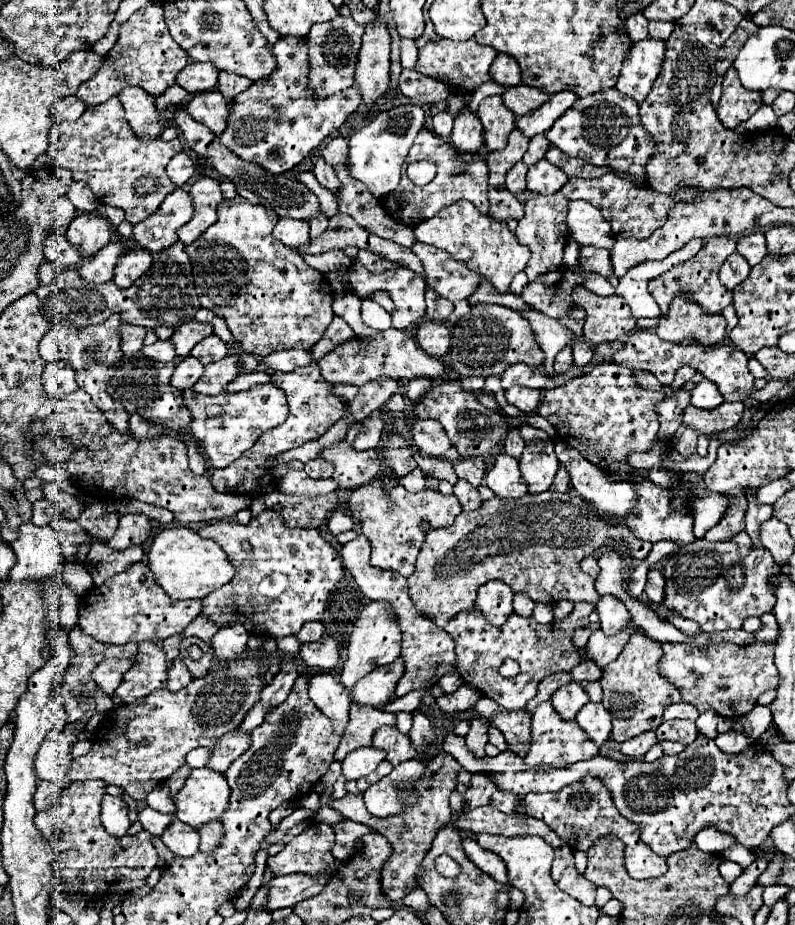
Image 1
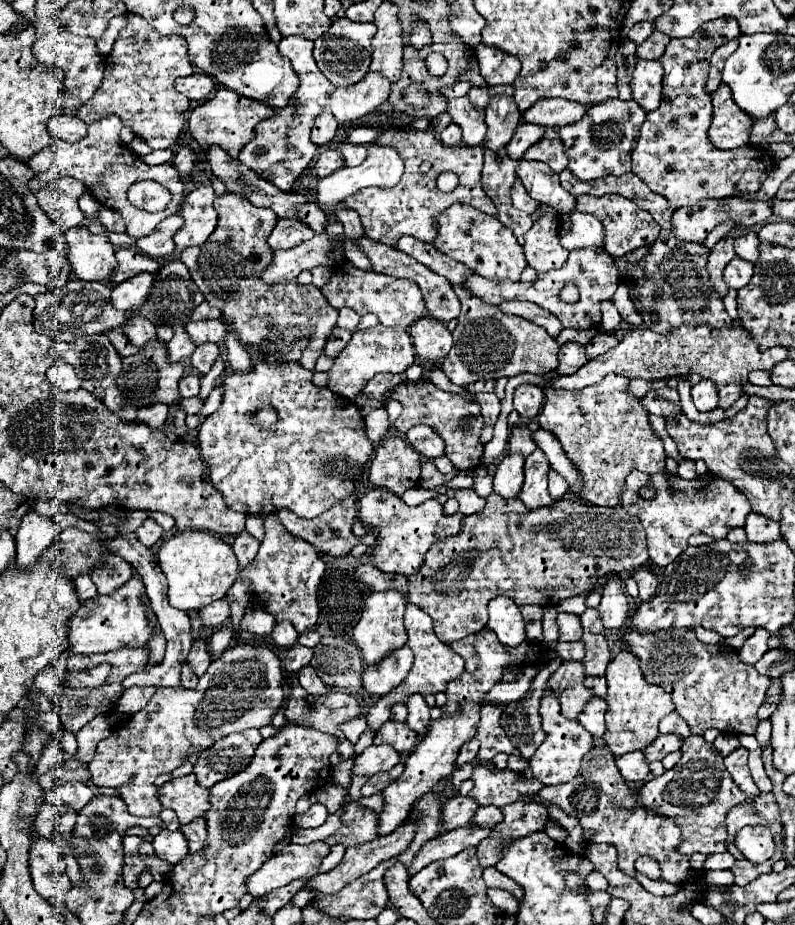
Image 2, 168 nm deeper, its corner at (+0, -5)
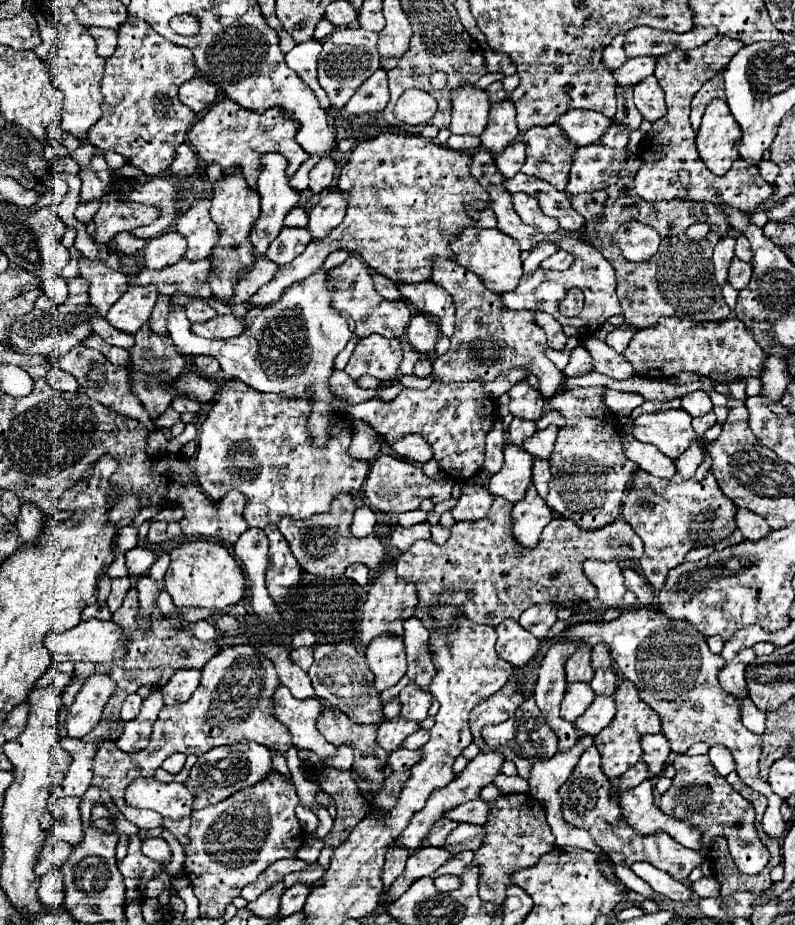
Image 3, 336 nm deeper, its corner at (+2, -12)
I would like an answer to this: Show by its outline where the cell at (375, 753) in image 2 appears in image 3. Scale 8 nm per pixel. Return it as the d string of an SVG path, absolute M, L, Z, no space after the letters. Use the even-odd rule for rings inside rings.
M397 749L389 755L389 767L393 771L407 771L411 765L415 765L421 757L421 751L409 751L409 749Z

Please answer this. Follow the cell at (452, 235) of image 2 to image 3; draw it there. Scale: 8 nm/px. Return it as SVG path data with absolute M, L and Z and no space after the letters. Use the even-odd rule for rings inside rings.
M469 227L469 229L463 229L461 237L457 241L451 243L451 249L455 251L455 263L463 265L467 271L479 275L485 283L485 287L493 293L507 293L507 291L513 291L517 285L519 285L519 279L521 279L521 251L519 251L519 243L501 233L499 229L477 229L477 227Z

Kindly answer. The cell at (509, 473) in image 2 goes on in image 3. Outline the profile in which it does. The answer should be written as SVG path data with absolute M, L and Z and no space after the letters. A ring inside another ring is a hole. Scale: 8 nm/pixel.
M511 443L503 447L503 455L505 455L503 469L489 479L487 489L493 495L505 497L509 503L517 503L525 497L525 491L531 485L533 457L521 447Z

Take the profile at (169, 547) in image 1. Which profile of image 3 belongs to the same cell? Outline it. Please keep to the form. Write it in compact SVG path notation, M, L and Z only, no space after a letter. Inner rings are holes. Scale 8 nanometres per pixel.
M197 539L197 541L181 543L169 555L171 555L171 563L165 573L165 589L177 607L225 609L243 599L245 595L243 569L223 545Z

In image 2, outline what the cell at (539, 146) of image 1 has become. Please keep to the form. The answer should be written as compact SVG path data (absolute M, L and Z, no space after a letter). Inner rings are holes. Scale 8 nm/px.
M547 128L545 130L545 136L535 142L525 154L523 154L525 160L539 160L539 162L545 162L547 166L551 166L555 172L561 172L567 168L567 156L565 156L565 150L563 150L563 144L557 136L557 130L555 128Z

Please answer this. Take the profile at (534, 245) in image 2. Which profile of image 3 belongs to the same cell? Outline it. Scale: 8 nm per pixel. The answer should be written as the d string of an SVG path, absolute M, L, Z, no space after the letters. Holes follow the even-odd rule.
M559 250L551 255L549 259L545 259L545 261L541 263L541 267L543 267L543 269L569 269L569 265L573 262L573 255L564 250Z

